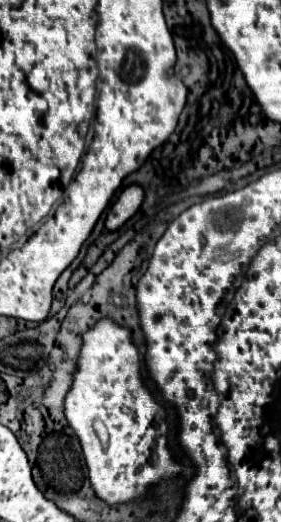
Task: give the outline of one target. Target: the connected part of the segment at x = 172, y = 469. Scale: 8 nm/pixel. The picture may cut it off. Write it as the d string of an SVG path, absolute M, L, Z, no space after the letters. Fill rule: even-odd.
M101 320L95 324L95 328L91 328L91 332L87 332L87 336L83 336L83 348L79 354L77 372L73 376L73 386L65 398L65 416L83 446L95 494L111 506L141 498L149 484L181 472L181 464L173 462L173 456L167 448L165 408L143 384L141 360L137 348L131 342L131 332L113 320Z

